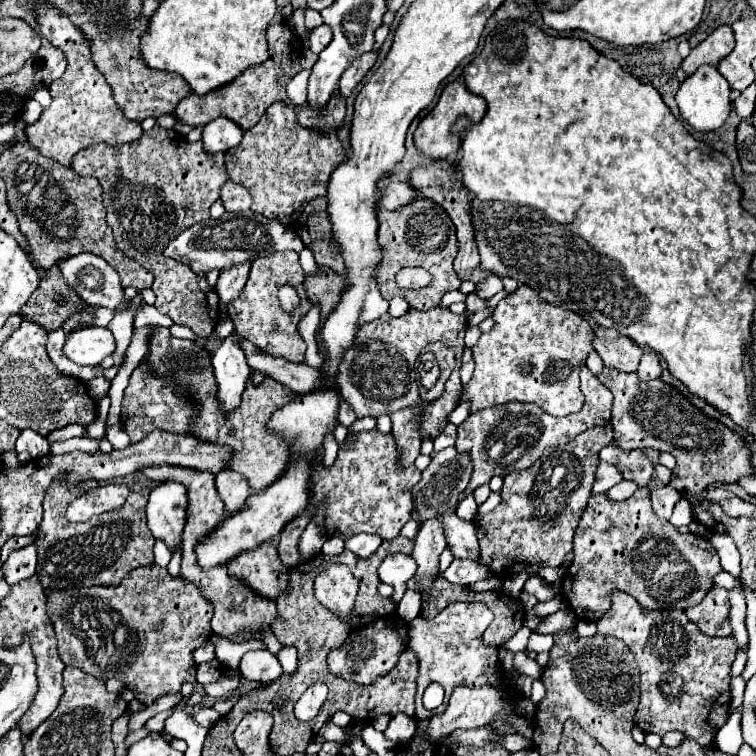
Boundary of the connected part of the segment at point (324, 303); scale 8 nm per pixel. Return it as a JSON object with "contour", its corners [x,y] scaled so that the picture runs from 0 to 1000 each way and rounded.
{"contour":[[[422,352],[422,357],[414,365],[403,368],[406,394],[425,407],[425,429],[440,413],[440,407],[448,402],[456,376],[459,376],[456,368],[443,362],[433,352]]]}

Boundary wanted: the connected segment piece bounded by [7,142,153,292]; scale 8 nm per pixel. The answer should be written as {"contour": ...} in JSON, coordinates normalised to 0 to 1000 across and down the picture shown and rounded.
{"contour":[[[38,188],[9,198],[9,270],[22,286],[25,304],[36,315],[52,357],[67,354],[83,339],[120,333],[139,341],[160,362],[163,378],[179,378],[184,386],[200,381],[202,362],[155,328],[149,307],[139,294],[134,257],[136,251],[126,233],[99,230],[94,222],[52,204]]]}

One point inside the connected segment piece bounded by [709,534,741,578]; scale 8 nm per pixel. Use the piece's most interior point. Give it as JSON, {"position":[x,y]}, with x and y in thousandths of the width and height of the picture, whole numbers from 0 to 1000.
{"position":[959,724]}

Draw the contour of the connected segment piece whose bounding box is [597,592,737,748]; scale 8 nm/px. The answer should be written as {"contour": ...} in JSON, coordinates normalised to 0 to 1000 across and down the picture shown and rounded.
{"contour":[[[811,783],[808,807],[790,823],[792,839],[808,839],[824,847],[843,870],[848,886],[848,929],[845,939],[837,950],[837,958],[851,968],[866,968],[880,974],[885,966],[898,966],[906,976],[925,981],[930,989],[940,989],[946,981],[948,966],[959,960],[964,952],[964,902],[967,902],[967,878],[975,865],[975,847],[970,841],[962,844],[940,844],[930,841],[925,831],[909,820],[903,807],[851,807],[835,788]]]}

